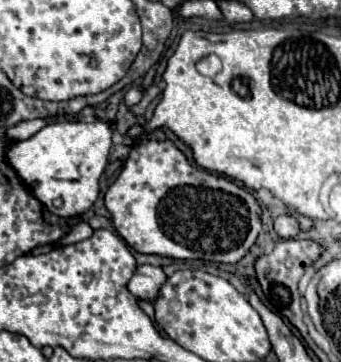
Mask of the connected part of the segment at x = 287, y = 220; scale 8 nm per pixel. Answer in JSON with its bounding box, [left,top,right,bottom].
[275,215,299,239]

